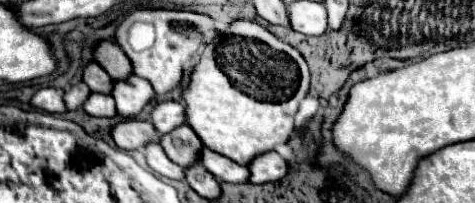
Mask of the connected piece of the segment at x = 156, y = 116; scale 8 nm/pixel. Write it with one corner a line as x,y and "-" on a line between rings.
164,101
160,105
156,105
150,113
150,119
154,123
154,127
166,135
170,133
172,129
184,125
184,105
182,103
176,103
176,101

